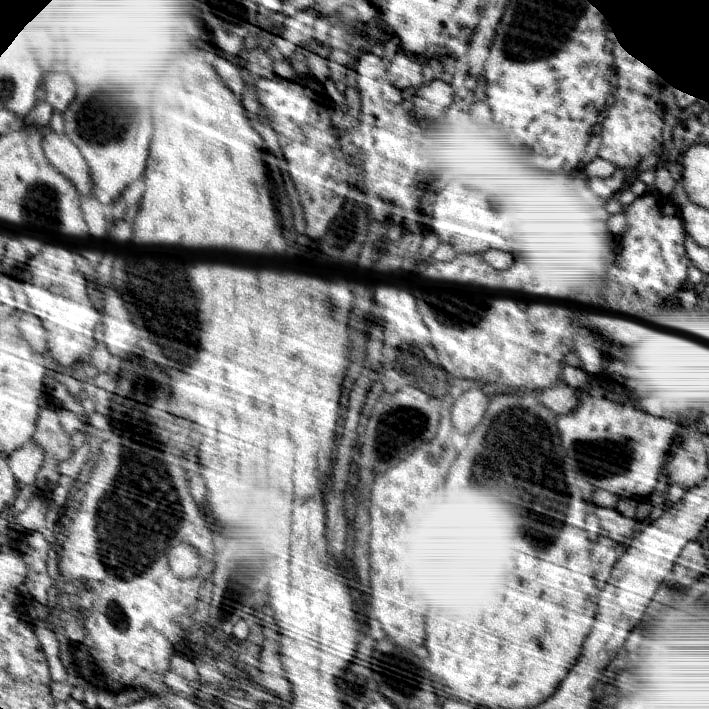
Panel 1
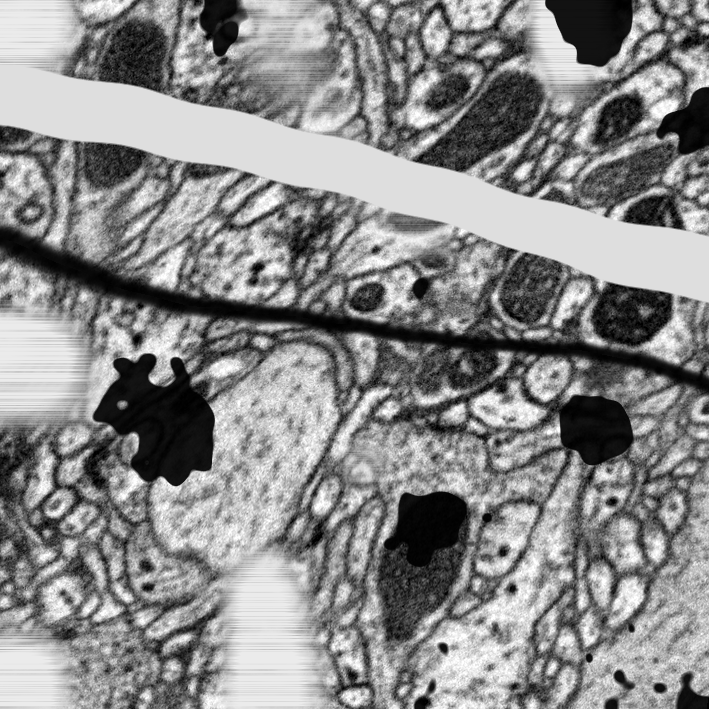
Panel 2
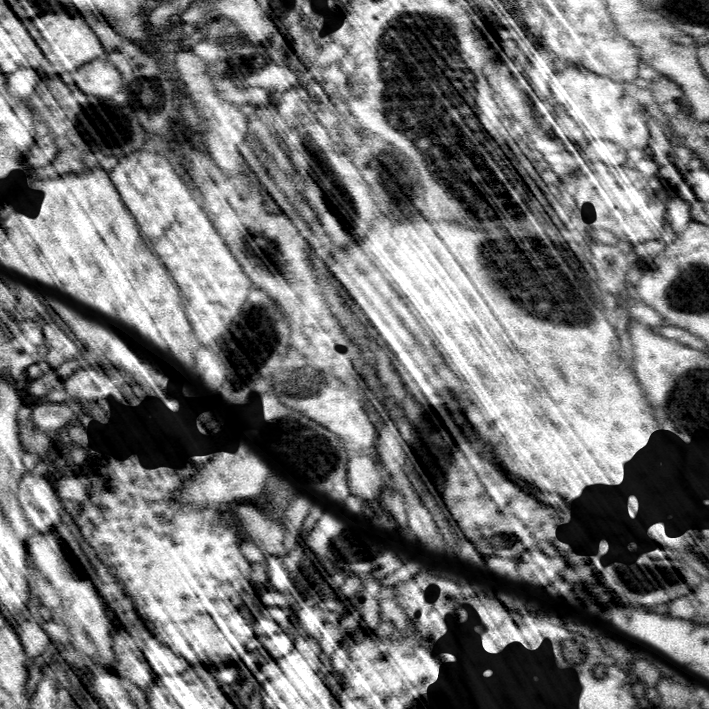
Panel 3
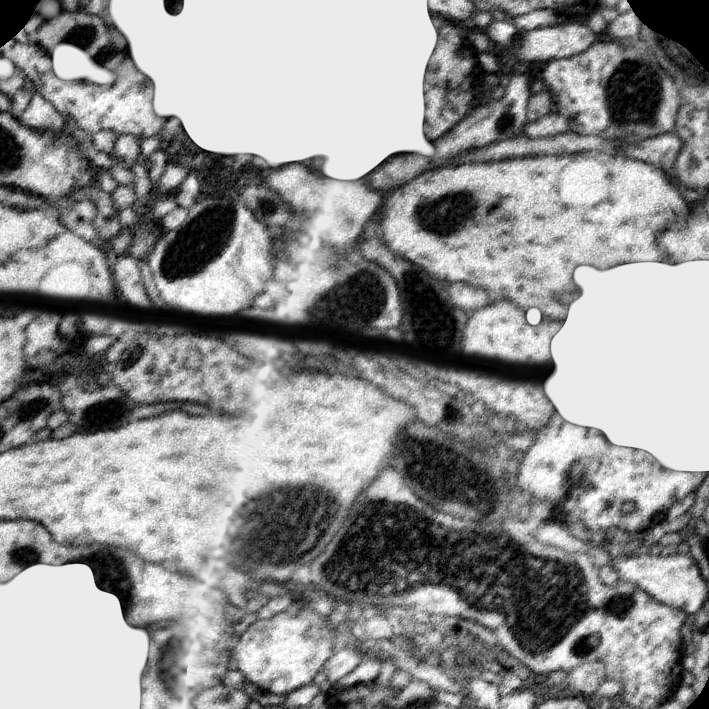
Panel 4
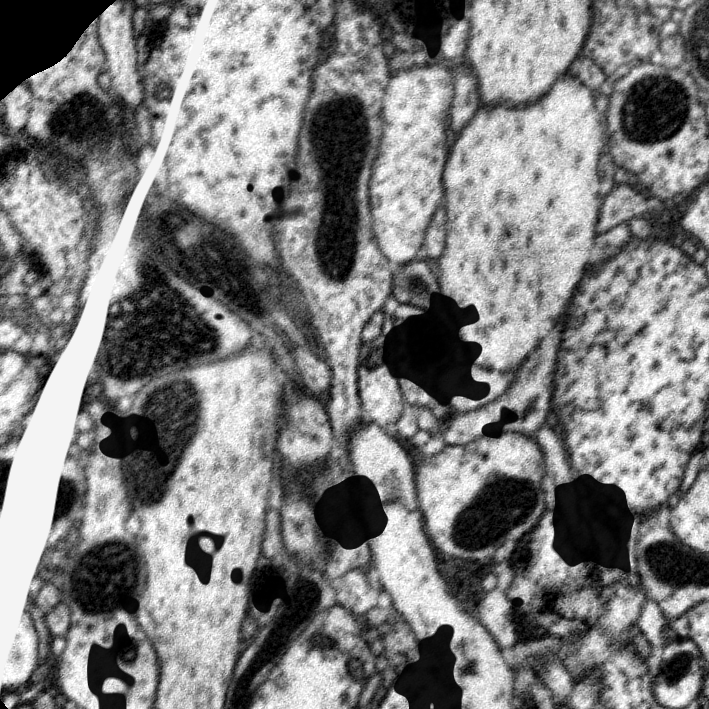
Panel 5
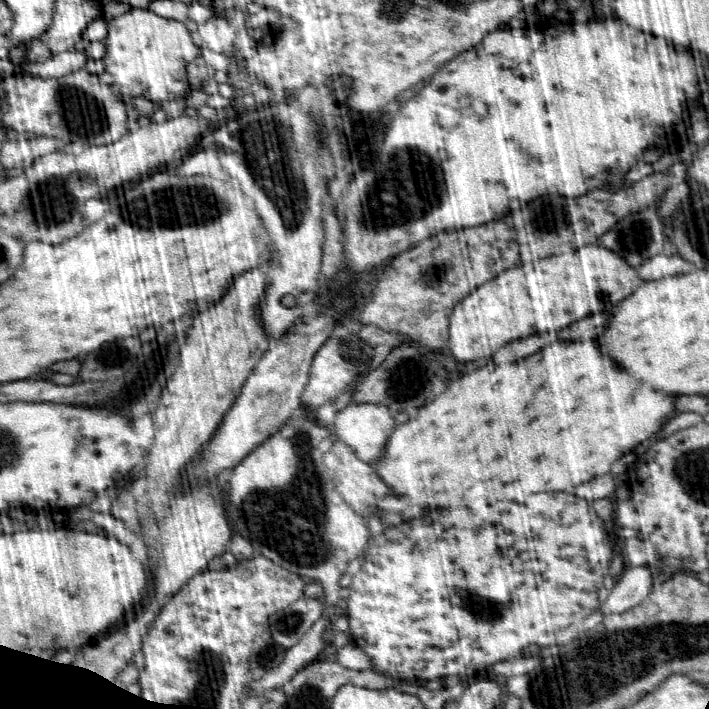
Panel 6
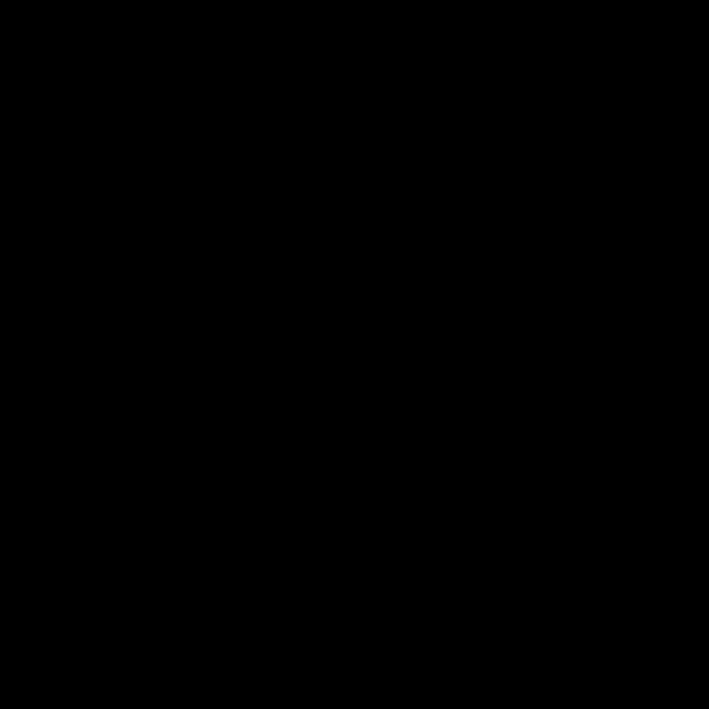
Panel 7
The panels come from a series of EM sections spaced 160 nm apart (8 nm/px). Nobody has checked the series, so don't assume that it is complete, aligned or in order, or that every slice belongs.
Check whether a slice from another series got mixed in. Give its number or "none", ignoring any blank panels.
2

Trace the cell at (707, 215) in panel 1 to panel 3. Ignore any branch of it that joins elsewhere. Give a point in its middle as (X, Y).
(163, 660)

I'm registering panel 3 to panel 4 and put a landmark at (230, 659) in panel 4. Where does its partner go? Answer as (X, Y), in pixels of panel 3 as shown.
(676, 229)

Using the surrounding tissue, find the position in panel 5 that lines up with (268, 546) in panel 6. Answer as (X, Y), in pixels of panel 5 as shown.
(499, 523)

